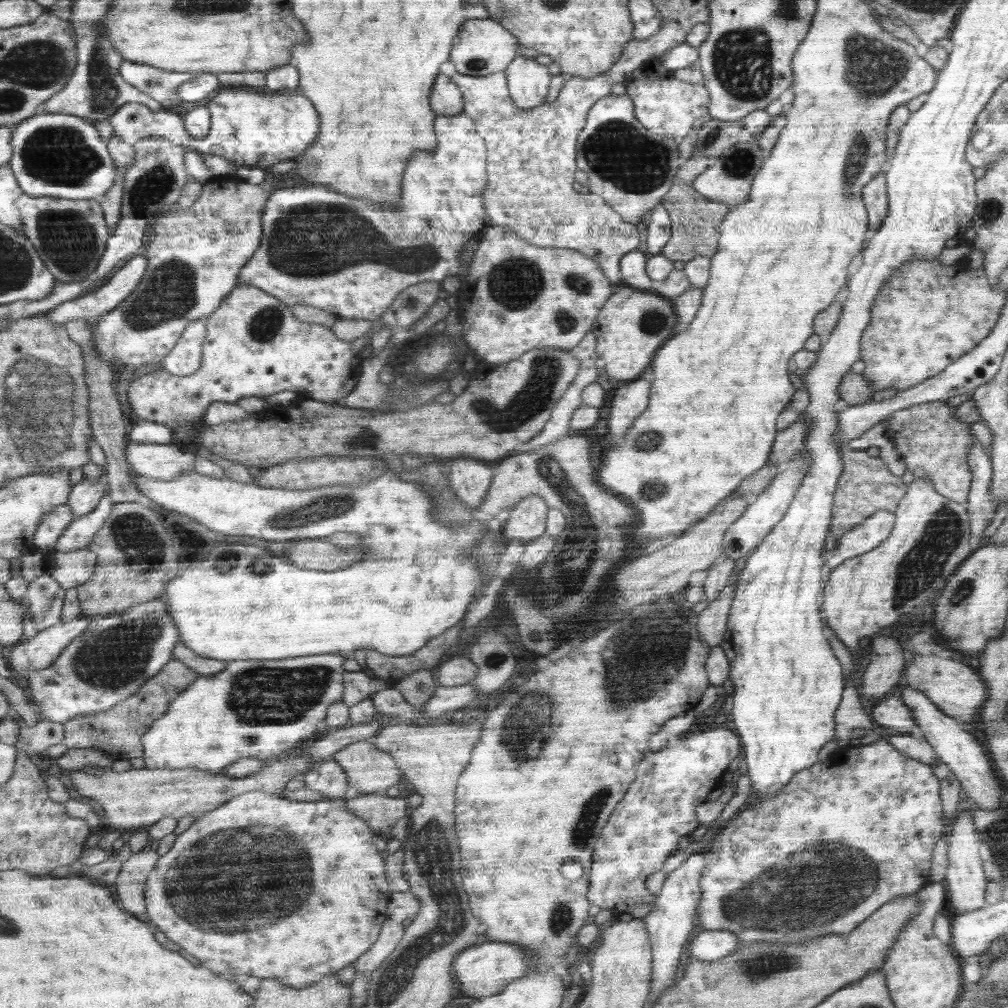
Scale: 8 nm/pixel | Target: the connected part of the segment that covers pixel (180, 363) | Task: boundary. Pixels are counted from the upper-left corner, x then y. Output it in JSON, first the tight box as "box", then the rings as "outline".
{"box":[162,318,209,377],"outline":[[[209,318],[196,320],[180,339],[178,346],[167,356],[162,366],[176,377],[196,374],[204,367],[205,341],[208,337]]]}

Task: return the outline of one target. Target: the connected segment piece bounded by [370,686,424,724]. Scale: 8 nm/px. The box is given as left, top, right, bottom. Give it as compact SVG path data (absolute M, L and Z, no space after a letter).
M392 686L387 690L374 694L370 700L376 713L401 718L404 723L415 723L424 715L418 708L408 704L402 694L397 692Z

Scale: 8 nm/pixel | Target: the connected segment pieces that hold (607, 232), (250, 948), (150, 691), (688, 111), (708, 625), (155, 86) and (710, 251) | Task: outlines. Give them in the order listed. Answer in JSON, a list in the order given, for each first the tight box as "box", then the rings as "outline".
[{"box":[450,72,640,282],"outline":[[[456,72],[450,78],[463,91],[463,112],[474,119],[475,129],[488,144],[488,178],[492,178],[492,190],[488,190],[489,227],[504,226],[526,239],[532,245],[541,247],[568,248],[596,260],[612,282],[622,278],[619,263],[627,253],[632,253],[640,244],[640,234],[636,225],[623,222],[614,208],[610,207],[600,195],[580,194],[580,182],[574,173],[578,168],[578,138],[587,122],[591,106],[612,92],[614,79],[606,73],[598,73],[584,78],[580,75],[566,76],[564,88],[551,103],[520,110],[515,108],[512,98],[507,94],[505,72],[488,76],[468,76]]]},{"box":[143,791,390,989],"outline":[[[266,791],[241,792],[240,795],[232,797],[230,802],[224,803],[224,806],[200,817],[190,828],[184,830],[172,850],[162,857],[154,872],[143,883],[143,898],[148,906],[147,913],[152,921],[152,926],[166,932],[172,940],[182,944],[196,958],[204,960],[204,966],[208,966],[218,975],[229,975],[230,977],[244,975],[261,979],[277,979],[286,987],[305,989],[310,984],[322,981],[324,977],[334,975],[345,966],[353,965],[356,958],[366,953],[366,950],[376,942],[378,932],[384,924],[386,906],[390,902],[390,892],[388,892],[388,884],[386,884],[386,876],[384,876],[384,860],[378,854],[378,850],[374,848],[375,844],[372,844],[374,836],[372,836],[370,828],[370,824],[365,819],[358,818],[358,815],[351,814],[346,810],[346,805],[339,799],[296,802]]]},{"box":[63,659,202,760],"outline":[[[174,659],[164,668],[163,673],[152,678],[133,699],[107,712],[82,715],[65,724],[67,738],[63,744],[70,749],[102,749],[111,753],[116,760],[132,760],[145,756],[143,737],[164,714],[173,708],[186,690],[202,677],[200,672],[186,663]]]},{"box":[626,57,710,141],"outline":[[[653,57],[626,77],[626,94],[635,102],[635,116],[642,126],[656,134],[672,135],[679,141],[691,130],[698,130],[708,119],[710,91],[703,82],[684,82],[663,66],[660,58]]]},{"box":[699,556,748,648],"outline":[[[748,556],[735,561],[734,571],[732,571],[726,587],[699,613],[700,638],[708,643],[709,648],[724,642],[723,636],[727,628],[726,624],[734,598],[734,590],[736,590],[736,582],[738,582],[740,572],[746,566],[746,560],[748,560]]]},{"box":[120,61,200,109],"outline":[[[124,61],[120,72],[132,86],[148,92],[152,98],[162,102],[166,109],[178,106],[183,101],[178,95],[178,88],[200,75],[200,73],[176,72],[132,61]]]},{"box":[661,153,731,264],"outline":[[[697,153],[688,158],[684,162],[684,170],[680,170],[680,178],[676,178],[676,190],[672,190],[672,194],[668,194],[668,202],[664,202],[663,208],[671,219],[672,236],[668,238],[666,246],[663,246],[661,254],[672,262],[686,264],[700,256],[712,258],[719,246],[719,227],[731,212],[728,209],[729,205],[709,200],[694,189],[696,178],[704,173],[711,163],[712,158]]]}]

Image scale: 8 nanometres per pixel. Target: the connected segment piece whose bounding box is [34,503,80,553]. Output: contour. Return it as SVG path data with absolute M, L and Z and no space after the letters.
M66 503L60 507L56 507L54 511L50 511L38 531L36 531L35 549L42 550L45 553L51 553L55 550L60 538L66 534L66 530L78 520L80 516L74 513L74 507L70 503Z

